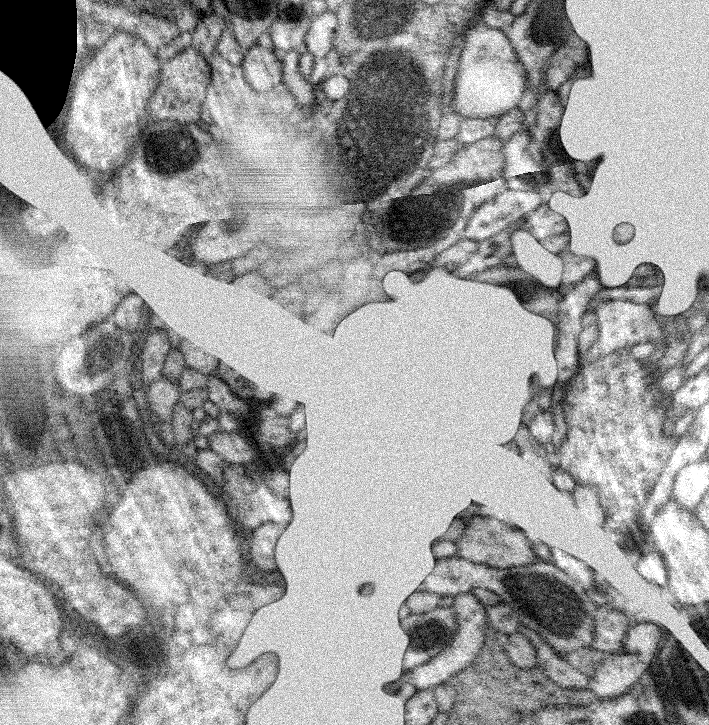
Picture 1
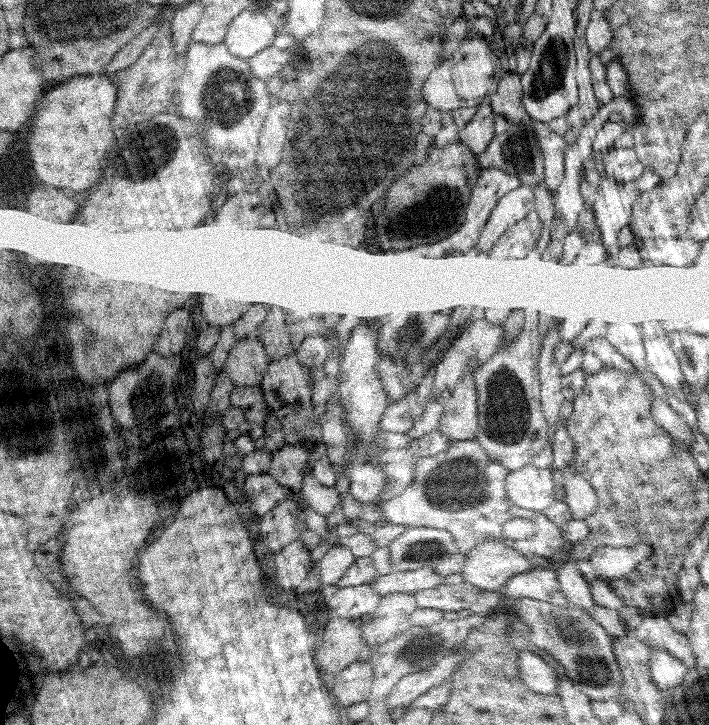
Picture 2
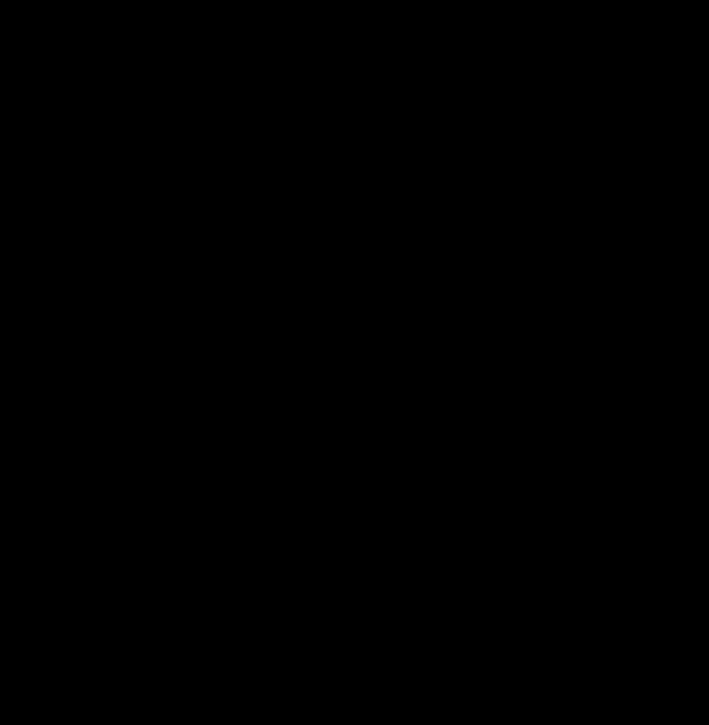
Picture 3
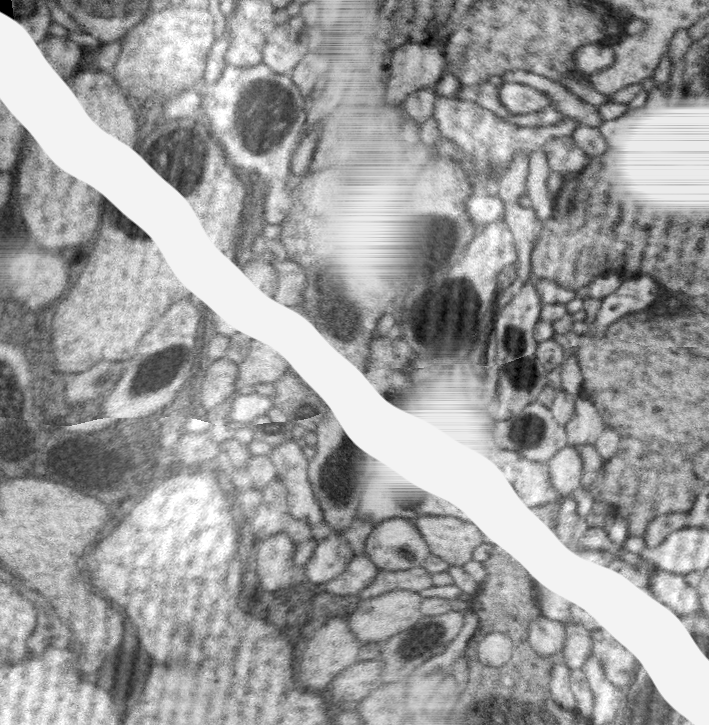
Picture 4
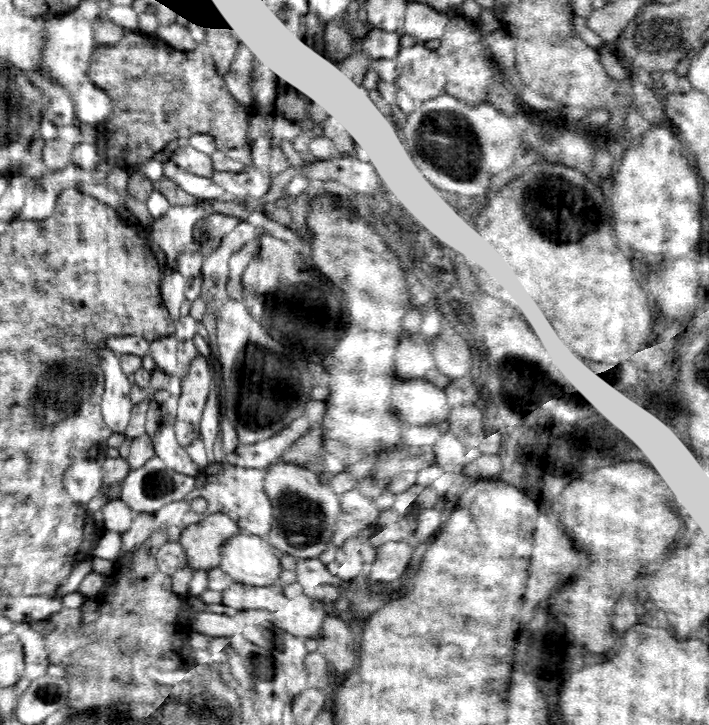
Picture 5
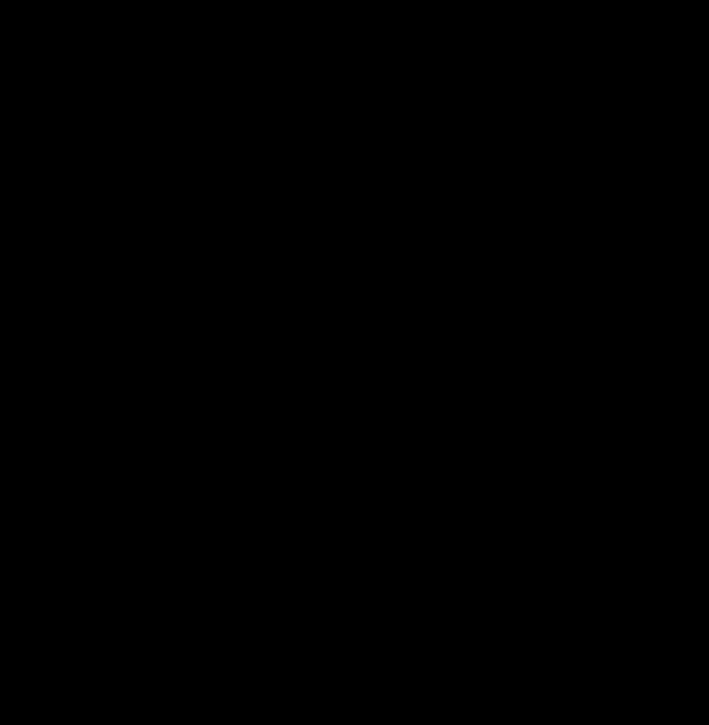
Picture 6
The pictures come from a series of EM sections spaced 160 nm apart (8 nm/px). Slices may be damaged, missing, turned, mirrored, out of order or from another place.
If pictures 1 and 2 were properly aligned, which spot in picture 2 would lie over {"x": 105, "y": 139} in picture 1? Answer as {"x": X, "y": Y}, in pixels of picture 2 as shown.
{"x": 78, "y": 156}

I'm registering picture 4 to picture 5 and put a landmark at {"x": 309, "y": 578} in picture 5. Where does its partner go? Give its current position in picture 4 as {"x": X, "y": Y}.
{"x": 328, "y": 565}

